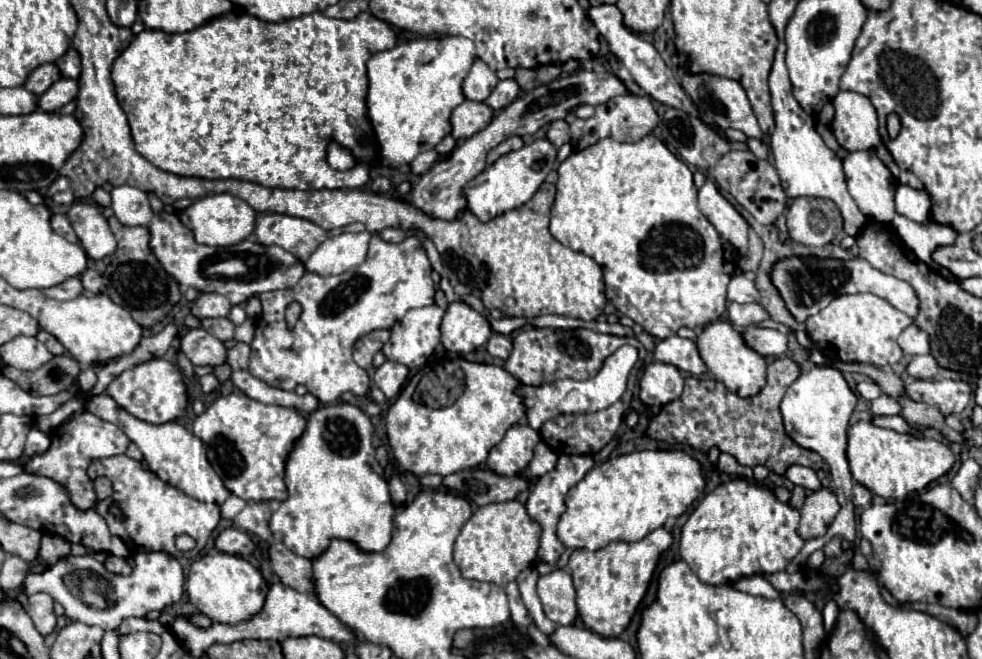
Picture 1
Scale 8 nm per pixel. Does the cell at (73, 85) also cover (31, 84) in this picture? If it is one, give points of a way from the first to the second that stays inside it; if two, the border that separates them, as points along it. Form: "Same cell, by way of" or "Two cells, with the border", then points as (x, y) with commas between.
Two cells, with the border (39, 97), (45, 90), (49, 89), (51, 84), (59, 81), (62, 77)

